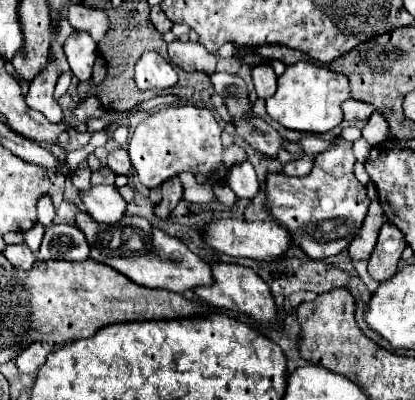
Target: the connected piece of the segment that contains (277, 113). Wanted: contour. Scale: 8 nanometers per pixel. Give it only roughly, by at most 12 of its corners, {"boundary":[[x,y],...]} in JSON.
{"boundary":[[309,61],[285,67],[267,113],[287,129],[343,121],[345,75]]}

